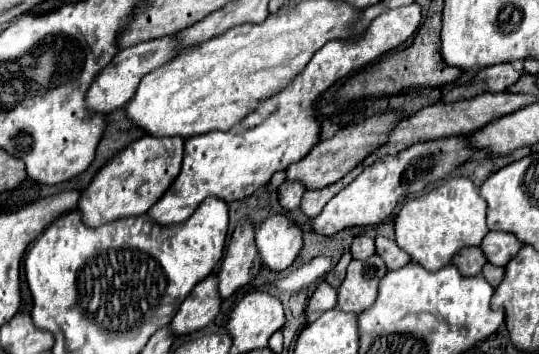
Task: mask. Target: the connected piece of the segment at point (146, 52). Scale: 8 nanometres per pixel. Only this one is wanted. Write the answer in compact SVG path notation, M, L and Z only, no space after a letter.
M169 36L151 40L151 42L141 42L141 44L125 48L125 50L119 50L113 56L113 60L95 76L93 84L89 86L89 90L85 94L87 110L109 114L109 112L121 108L125 104L125 100L129 100L129 96L133 96L133 92L137 90L135 86L139 84L141 76L149 74L149 70L159 68L161 64L171 60L171 56L175 56L175 54L179 54L179 52L173 52L173 48L169 48Z

